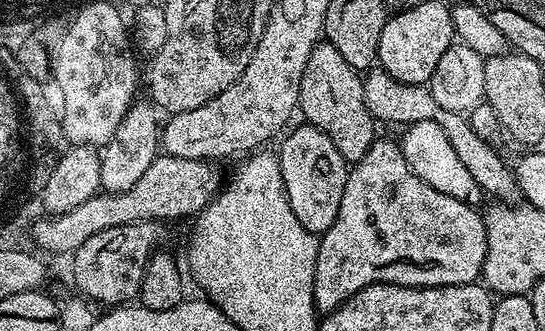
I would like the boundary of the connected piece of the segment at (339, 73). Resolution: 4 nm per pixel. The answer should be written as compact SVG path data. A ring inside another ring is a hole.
M326 41L317 43L310 53L310 59L306 61L300 85L298 111L301 116L304 114L303 122L307 126L322 129L322 133L326 133L326 137L330 137L330 141L334 141L338 153L342 153L342 157L349 165L366 157L366 149L370 149L370 145L378 137L377 120L373 119L370 109L364 101L364 80L361 72L355 71L342 58L342 53L338 53L338 49L334 49L334 45L330 45Z

